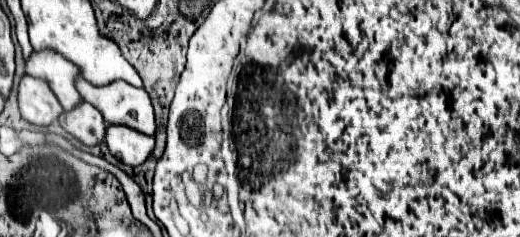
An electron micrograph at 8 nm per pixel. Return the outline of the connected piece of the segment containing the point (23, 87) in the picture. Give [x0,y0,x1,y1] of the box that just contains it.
[17,75,63,127]

